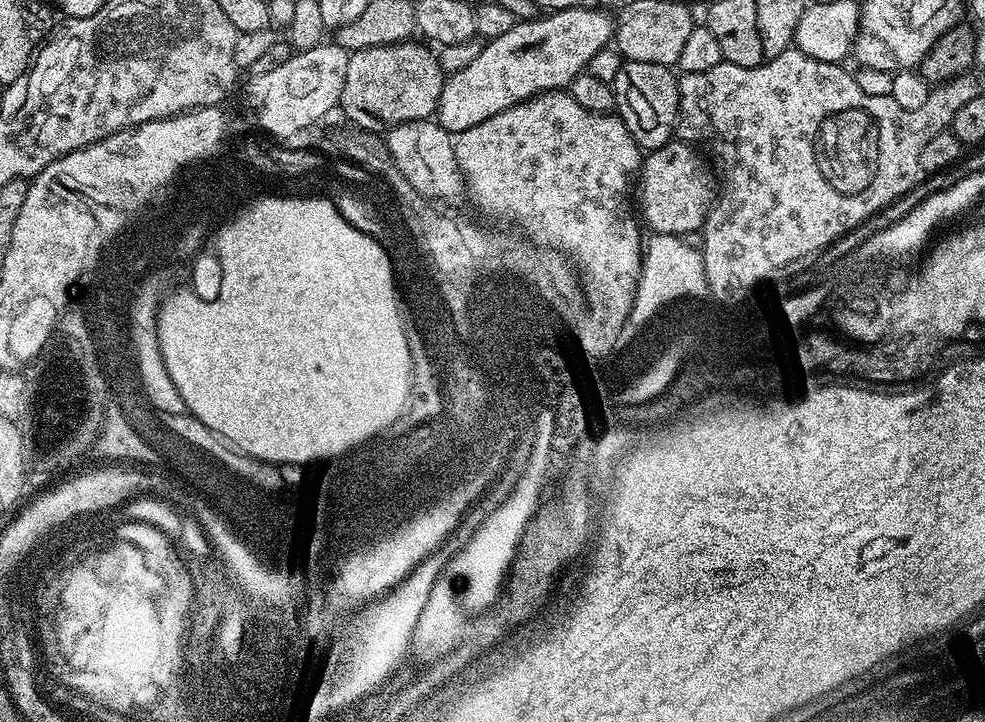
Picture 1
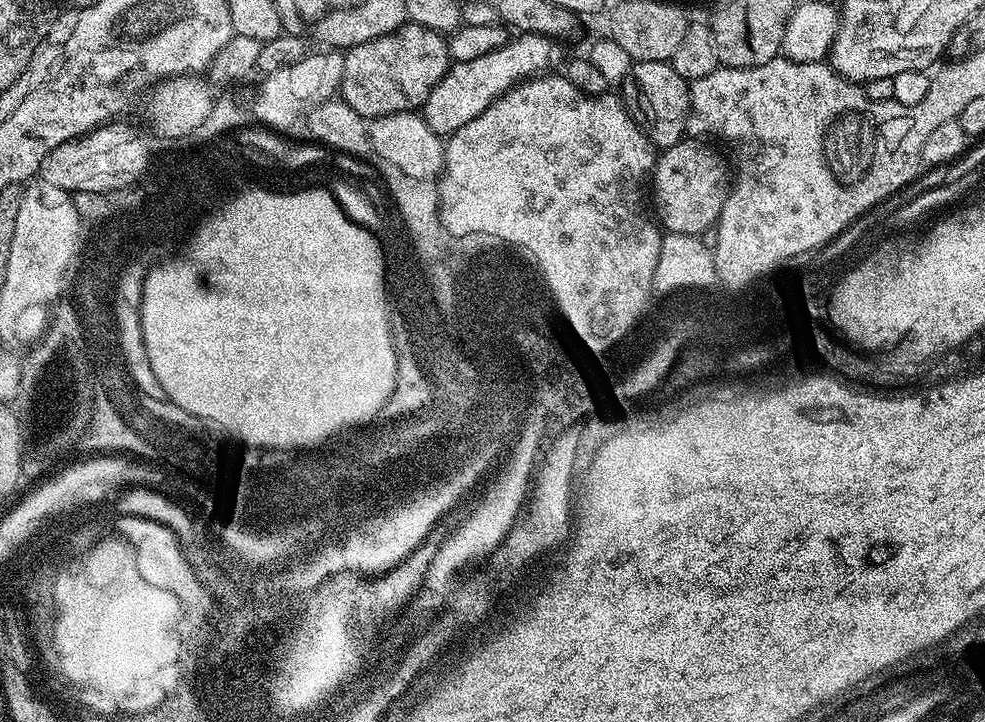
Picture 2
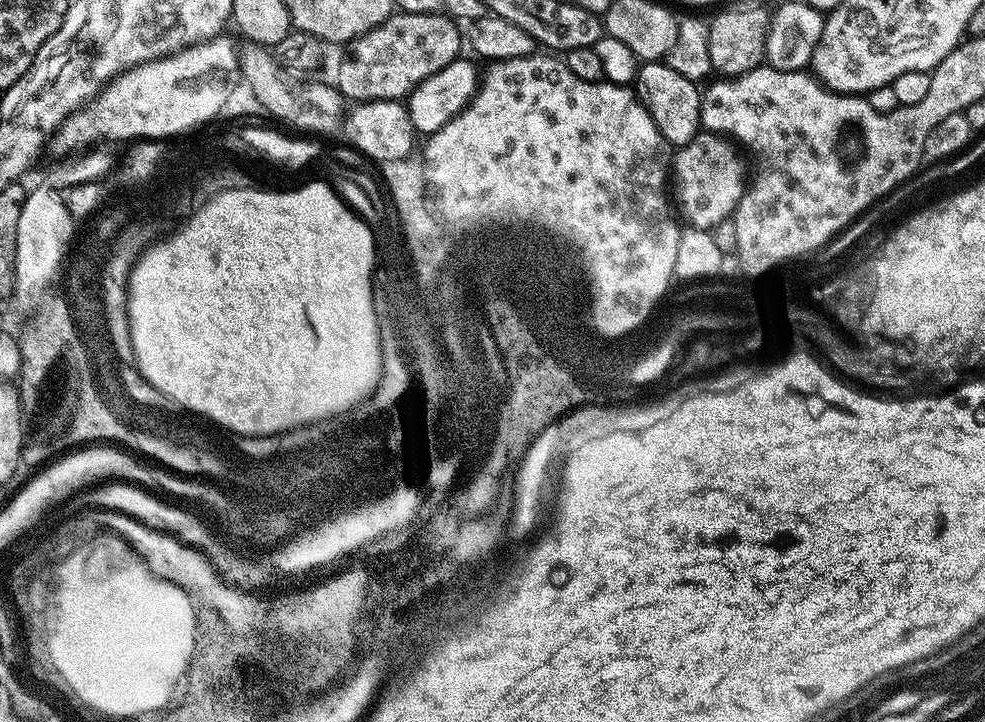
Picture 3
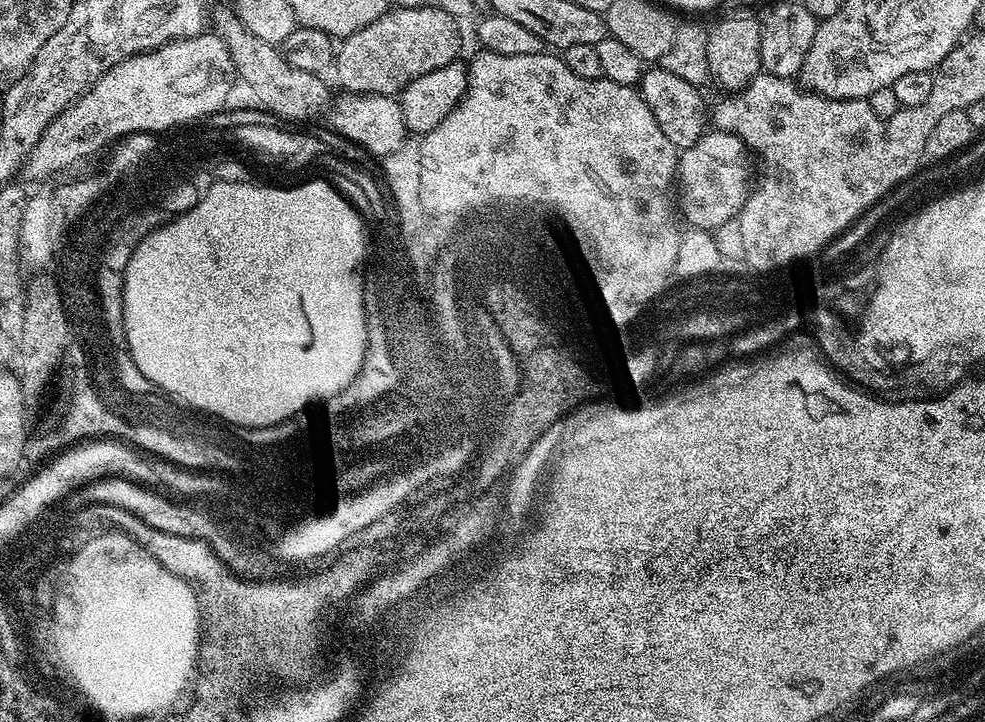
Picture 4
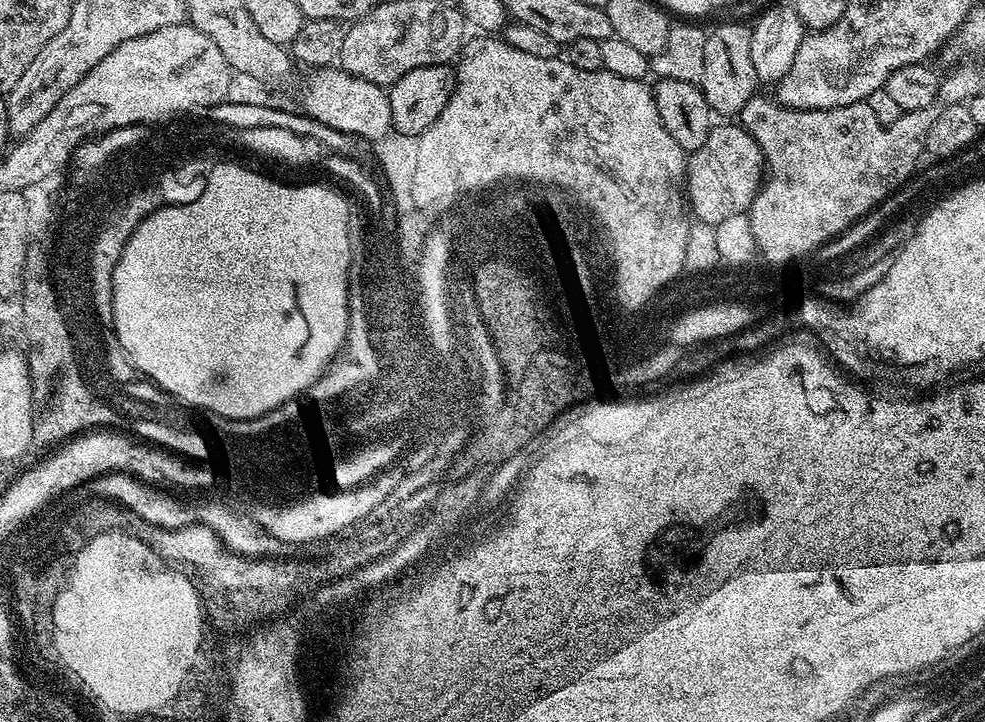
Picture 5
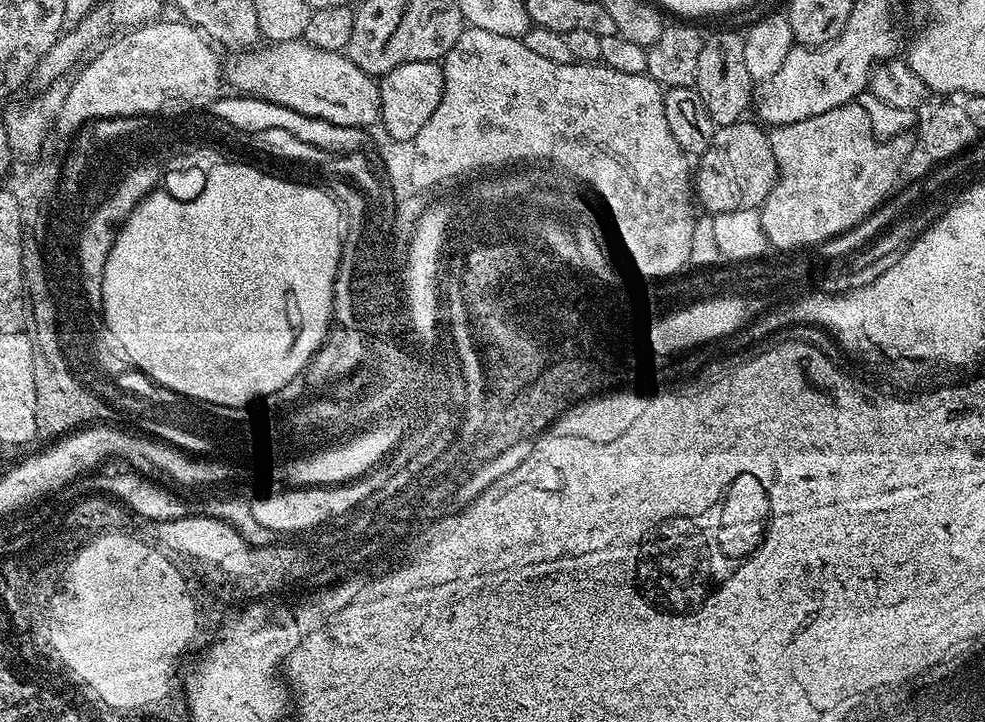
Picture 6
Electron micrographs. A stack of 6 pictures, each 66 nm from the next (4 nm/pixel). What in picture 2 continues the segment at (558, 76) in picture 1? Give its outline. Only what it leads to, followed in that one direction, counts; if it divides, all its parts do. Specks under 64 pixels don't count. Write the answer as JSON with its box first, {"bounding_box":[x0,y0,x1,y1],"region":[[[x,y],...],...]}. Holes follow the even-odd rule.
{"bounding_box":[422,32,557,138],"region":[[[534,32],[513,35],[500,48],[482,54],[482,58],[470,58],[470,62],[453,63],[438,86],[430,90],[424,99],[422,115],[425,122],[442,138],[457,132],[466,122],[474,122],[482,110],[486,110],[502,93],[510,91],[515,84],[530,80],[549,71],[556,60],[557,41],[551,36],[539,36]]]}

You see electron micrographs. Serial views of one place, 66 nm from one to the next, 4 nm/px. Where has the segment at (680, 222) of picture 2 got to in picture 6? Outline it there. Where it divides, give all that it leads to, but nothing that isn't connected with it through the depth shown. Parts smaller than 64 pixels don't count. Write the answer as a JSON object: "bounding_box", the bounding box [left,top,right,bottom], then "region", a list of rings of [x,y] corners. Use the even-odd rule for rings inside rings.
{"bounding_box":[694,118,776,213],"region":[[[741,118],[733,124],[719,125],[710,146],[699,157],[697,164],[700,165],[694,168],[694,196],[699,203],[700,200],[704,203],[705,213],[759,209],[776,185],[774,150],[770,150],[768,132],[756,124]]]}

